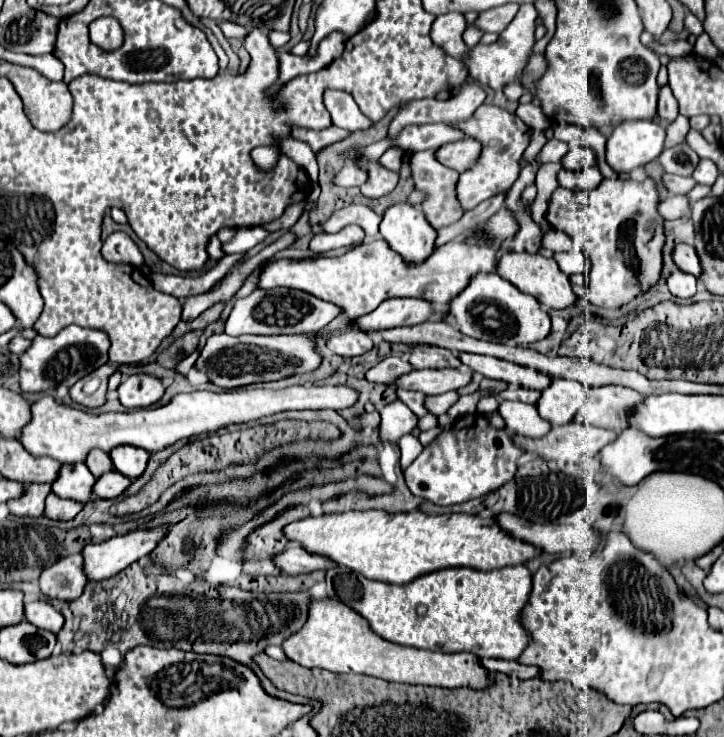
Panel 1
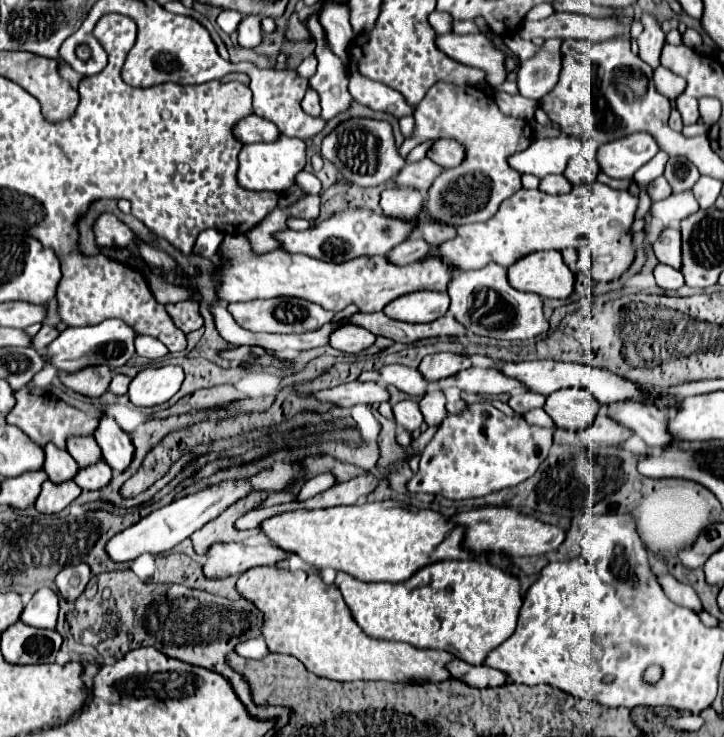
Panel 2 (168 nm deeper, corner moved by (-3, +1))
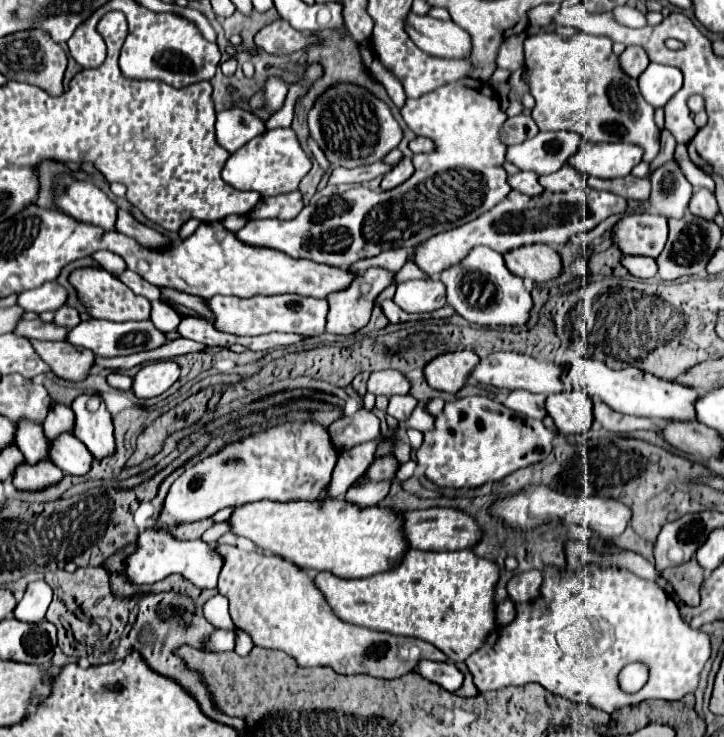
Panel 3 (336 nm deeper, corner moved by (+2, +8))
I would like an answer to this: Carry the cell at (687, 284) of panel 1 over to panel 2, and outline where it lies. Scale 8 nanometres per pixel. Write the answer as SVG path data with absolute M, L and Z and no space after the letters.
M659 263L659 265L653 269L653 277L655 277L655 283L657 283L659 287L663 287L663 289L679 289L679 287L685 285L681 271L679 271L679 269L673 269L673 267L669 267L669 265L661 265L661 263Z

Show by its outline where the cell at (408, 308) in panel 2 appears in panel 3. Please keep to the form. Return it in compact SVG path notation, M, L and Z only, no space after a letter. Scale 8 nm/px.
M408 280L396 286L392 298L404 312L434 312L446 304L446 288L440 280Z

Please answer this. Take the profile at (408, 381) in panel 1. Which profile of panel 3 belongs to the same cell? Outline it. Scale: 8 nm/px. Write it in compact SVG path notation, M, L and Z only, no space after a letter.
M492 352L472 368L470 378L480 382L480 384L494 386L494 388L550 394L550 392L562 392L564 390L564 386L560 382L560 374L562 374L562 368L552 364L552 362L538 362L532 356L524 356L524 354L516 354L516 352Z

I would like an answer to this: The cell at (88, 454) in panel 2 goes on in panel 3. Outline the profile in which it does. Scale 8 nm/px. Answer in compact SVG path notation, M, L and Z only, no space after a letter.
M52 404L52 412L48 412L42 428L50 440L56 440L64 432L74 432L74 412L68 406Z

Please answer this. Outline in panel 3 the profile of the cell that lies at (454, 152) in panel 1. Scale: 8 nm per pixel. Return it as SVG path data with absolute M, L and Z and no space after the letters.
M414 138L412 142L410 142L410 150L414 152L414 154L426 154L426 152L432 152L436 148L436 144L430 140L430 138Z

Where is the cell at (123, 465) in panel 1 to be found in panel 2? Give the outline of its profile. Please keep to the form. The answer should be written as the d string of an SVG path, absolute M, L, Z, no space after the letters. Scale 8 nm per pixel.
M103 415L97 425L97 433L93 433L97 445L101 447L105 463L113 471L125 471L133 459L133 443L129 435L117 425L117 421L109 415Z

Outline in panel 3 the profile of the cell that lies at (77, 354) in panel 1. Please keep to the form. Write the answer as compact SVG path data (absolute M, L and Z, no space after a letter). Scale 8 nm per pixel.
M86 320L86 322L80 322L78 326L74 326L72 330L68 330L66 342L70 342L72 346L88 348L88 350L92 350L96 356L114 358L114 356L126 356L126 354L134 354L134 352L158 348L158 346L162 346L162 344L166 342L166 338L164 338L164 334L162 334L160 330L154 328L154 324L152 324L150 320L144 320L144 322Z

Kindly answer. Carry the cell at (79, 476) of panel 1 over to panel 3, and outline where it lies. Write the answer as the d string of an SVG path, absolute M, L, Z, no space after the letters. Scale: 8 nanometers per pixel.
M18 424L16 446L24 452L28 464L38 464L50 458L50 440L44 436L40 424Z

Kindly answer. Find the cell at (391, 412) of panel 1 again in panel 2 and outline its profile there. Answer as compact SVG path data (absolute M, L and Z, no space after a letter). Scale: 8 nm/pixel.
M411 399L399 401L397 405L393 405L393 415L395 415L397 423L401 423L407 431L415 431L423 423L423 415L419 411L419 403L411 401Z

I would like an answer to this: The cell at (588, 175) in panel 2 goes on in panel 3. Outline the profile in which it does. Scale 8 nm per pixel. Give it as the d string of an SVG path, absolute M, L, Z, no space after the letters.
M564 164L554 174L540 176L540 184L548 192L568 192L568 190L584 190L584 188L588 188L586 186L586 176L582 176L582 172L578 172L570 164Z

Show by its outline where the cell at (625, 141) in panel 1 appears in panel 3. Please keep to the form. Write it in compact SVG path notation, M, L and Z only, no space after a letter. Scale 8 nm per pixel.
M582 142L580 150L568 160L584 176L596 178L620 178L642 160L644 150L628 142Z

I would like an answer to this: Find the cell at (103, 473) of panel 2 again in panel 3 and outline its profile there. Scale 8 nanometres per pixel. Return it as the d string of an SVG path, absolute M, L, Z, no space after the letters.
M64 434L64 436L60 436L60 440L52 442L52 458L50 460L64 474L84 476L92 468L94 456L74 434Z

